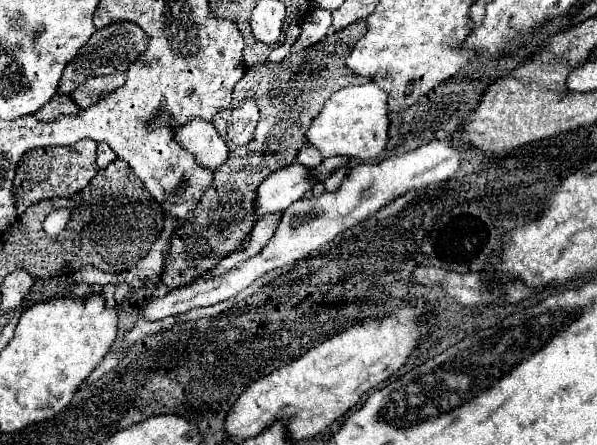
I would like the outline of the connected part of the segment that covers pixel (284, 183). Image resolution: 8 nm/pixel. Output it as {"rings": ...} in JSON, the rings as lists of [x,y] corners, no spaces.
{"rings":[[[292,163],[290,167],[274,171],[260,187],[256,195],[256,213],[258,217],[272,211],[286,209],[292,201],[302,199],[314,189],[318,179],[312,175],[312,169]]]}

